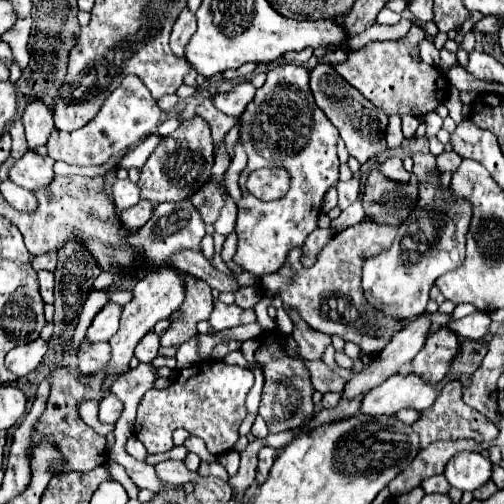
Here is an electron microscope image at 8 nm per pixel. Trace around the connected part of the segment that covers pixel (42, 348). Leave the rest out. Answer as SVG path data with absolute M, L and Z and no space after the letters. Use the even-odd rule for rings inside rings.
M37 338L33 344L25 344L25 346L17 346L13 348L7 358L5 358L5 364L7 368L17 374L17 376L27 376L29 372L33 372L39 362L43 360L47 352L47 342L43 342L41 338Z

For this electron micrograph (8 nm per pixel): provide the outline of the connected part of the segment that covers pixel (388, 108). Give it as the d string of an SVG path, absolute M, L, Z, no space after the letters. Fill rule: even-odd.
M411 26L407 36L399 40L371 42L361 50L351 52L343 64L335 66L335 70L387 116L393 114L424 116L432 111L433 102L437 105L443 102L445 92L439 90L439 84L447 84L447 80L445 74L437 70L437 66L425 64L423 60L415 60L411 56L411 50L419 48L419 42L423 38L425 38L423 30Z

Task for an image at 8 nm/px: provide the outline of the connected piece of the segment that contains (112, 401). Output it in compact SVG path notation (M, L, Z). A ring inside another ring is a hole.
M107 394L101 402L99 402L99 420L103 424L115 424L121 416L123 404L119 402L119 398L115 394Z

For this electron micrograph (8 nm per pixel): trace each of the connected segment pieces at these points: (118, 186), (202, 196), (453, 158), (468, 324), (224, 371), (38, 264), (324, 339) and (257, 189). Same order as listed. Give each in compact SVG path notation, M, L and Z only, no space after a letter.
M117 180L111 190L113 190L113 202L119 208L119 212L131 208L141 200L137 184L133 184L131 180Z
M223 174L221 180L209 180L209 182L205 182L203 188L199 188L191 196L193 206L199 210L203 222L207 226L211 226L211 224L217 222L219 212L225 206L225 194L227 194L227 186L225 186L225 174Z
M443 152L437 156L439 172L455 172L455 168L461 164L461 158L455 152Z
M476 311L475 314L461 318L457 322L451 322L449 328L457 334L461 334L463 338L470 340L479 340L489 332L489 324L491 318L487 312Z
M203 360L199 366L183 370L183 380L175 382L167 390L151 388L139 402L133 436L143 442L149 454L169 452L173 446L171 434L177 428L185 428L191 436L205 442L207 450L215 456L233 450L239 438L239 424L247 416L245 396L253 386L253 372L227 362Z
M49 252L45 256L35 256L31 260L31 264L33 264L35 270L49 270L49 272L53 272L55 270L55 264L57 264L57 254L55 252Z
M289 312L293 324L295 324L295 330L293 330L293 340L297 342L297 334L299 334L299 350L301 350L301 356L305 360L321 360L323 358L323 352L331 344L331 337L323 334L313 328L309 328L301 318L299 314L295 312Z
M261 168L251 172L247 190L259 200L279 200L287 194L289 184L291 178L285 168Z

